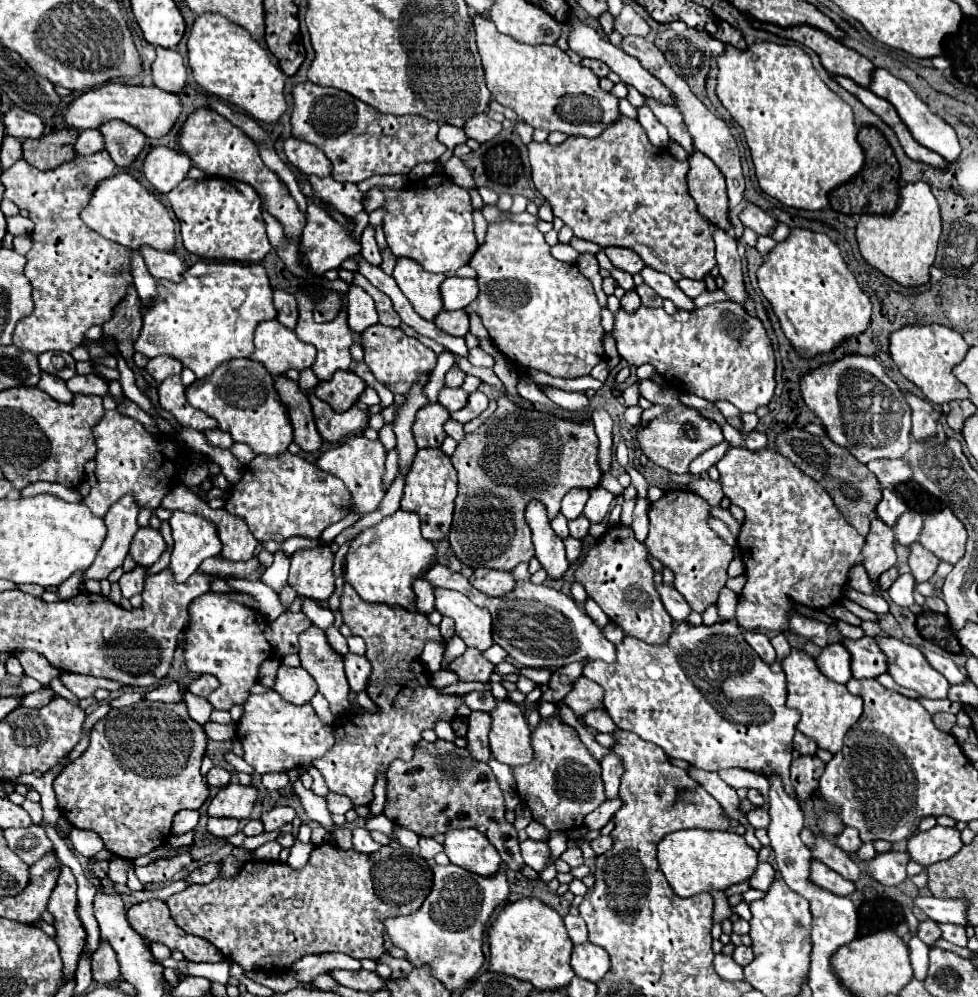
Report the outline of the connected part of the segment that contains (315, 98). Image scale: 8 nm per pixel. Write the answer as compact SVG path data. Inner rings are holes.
M312 82L294 86L292 90L292 136L318 146L332 162L332 178L338 182L358 184L376 174L406 176L416 164L438 160L446 146L438 142L438 124L424 116L388 116L358 98Z

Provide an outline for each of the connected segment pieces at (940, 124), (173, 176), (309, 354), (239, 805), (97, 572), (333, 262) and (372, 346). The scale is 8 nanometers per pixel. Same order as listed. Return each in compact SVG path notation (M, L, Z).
M876 68L876 72L872 74L870 90L872 90L876 96L888 100L888 102L896 108L900 120L908 126L908 130L912 132L912 136L914 136L922 146L926 146L926 148L938 152L938 154L944 156L948 162L956 162L956 160L958 160L958 156L960 156L960 142L958 142L956 130L954 130L948 122L944 122L940 116L932 114L930 108L916 96L916 92L914 92L904 80L892 76L890 72L886 72L886 70L882 70L882 68Z
M156 146L146 154L142 172L158 192L168 194L186 178L190 166L192 162L184 152L170 150L168 146Z
M278 320L260 322L254 332L252 360L264 364L270 374L284 374L290 368L304 370L312 366L316 348L302 342L294 330L288 330Z
M228 784L210 802L208 816L228 816L228 818L248 818L260 790L252 784Z
M124 494L118 502L110 506L110 510L104 516L104 524L108 528L108 534L102 542L102 548L94 560L94 564L88 568L84 580L94 578L102 580L106 578L114 568L122 566L130 542L139 529L137 518L140 511L136 498L132 494Z
M308 204L308 212L306 212L306 226L304 226L304 232L300 236L300 256L302 260L308 264L308 270L312 274L318 274L322 276L326 270L332 270L332 268L340 268L340 264L352 256L352 254L358 254L360 252L360 234L364 230L364 226L368 224L368 212L360 212L356 214L352 220L354 220L354 232L356 236L350 236L348 232L344 232L344 228L340 228L340 224L336 224L336 220L332 220L332 216L328 216L328 212L324 212L320 206L316 204Z
M374 324L366 328L364 332L360 332L356 338L362 342L364 362L368 364L374 378L380 384L384 384L388 390L392 390L394 394L396 392L406 394L420 376L430 374L436 366L436 354L430 348L426 348L418 338L404 334L400 328Z

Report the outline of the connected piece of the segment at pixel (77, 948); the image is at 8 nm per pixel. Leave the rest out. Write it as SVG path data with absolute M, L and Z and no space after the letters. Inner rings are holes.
M68 866L60 868L56 888L50 896L48 912L54 916L56 926L56 944L64 960L66 978L74 974L78 956L84 946L84 930L76 916L76 878Z

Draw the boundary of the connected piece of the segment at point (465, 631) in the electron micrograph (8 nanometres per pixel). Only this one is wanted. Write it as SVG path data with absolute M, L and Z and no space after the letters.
M434 588L434 608L454 620L456 634L468 648L486 650L492 642L492 618L484 608L472 604L464 594L444 588Z

